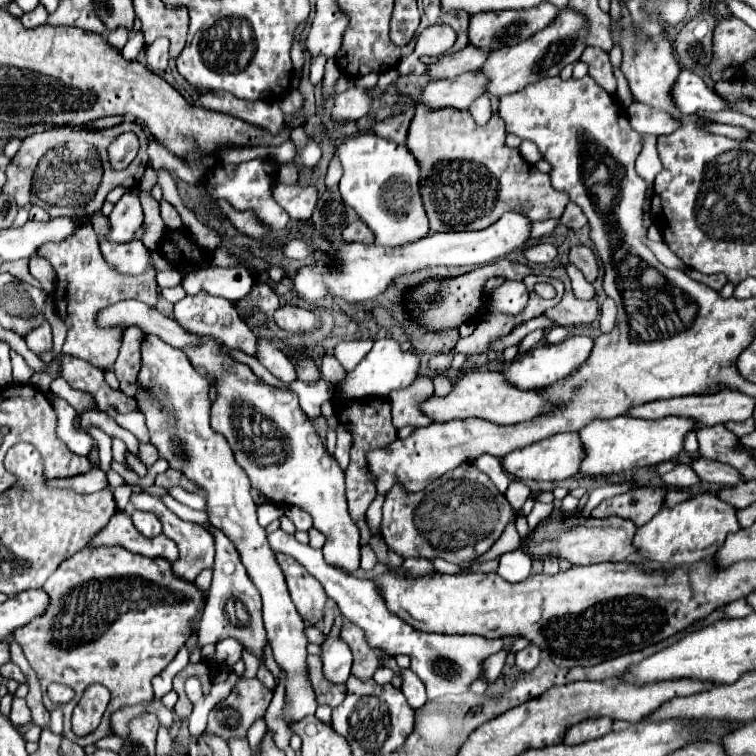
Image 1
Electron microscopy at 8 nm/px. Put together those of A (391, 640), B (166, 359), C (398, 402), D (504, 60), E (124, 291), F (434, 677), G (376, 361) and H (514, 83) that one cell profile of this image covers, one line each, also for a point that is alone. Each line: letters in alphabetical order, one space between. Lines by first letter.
A F
B
C
D H
E
G

